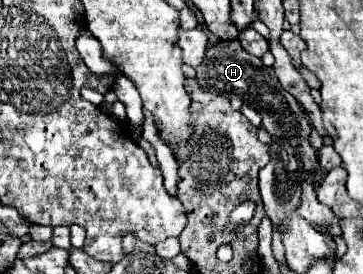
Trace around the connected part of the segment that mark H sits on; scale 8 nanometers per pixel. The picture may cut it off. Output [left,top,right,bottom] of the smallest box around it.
[197,41,319,233]

